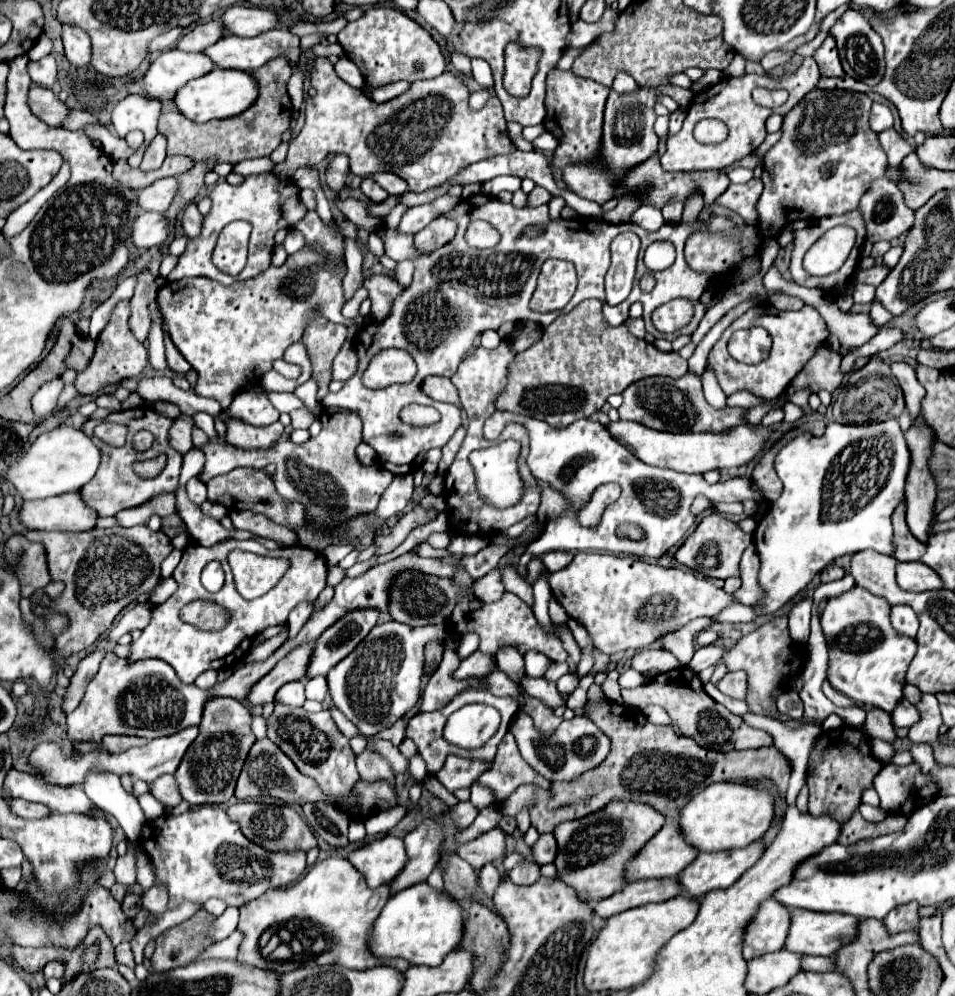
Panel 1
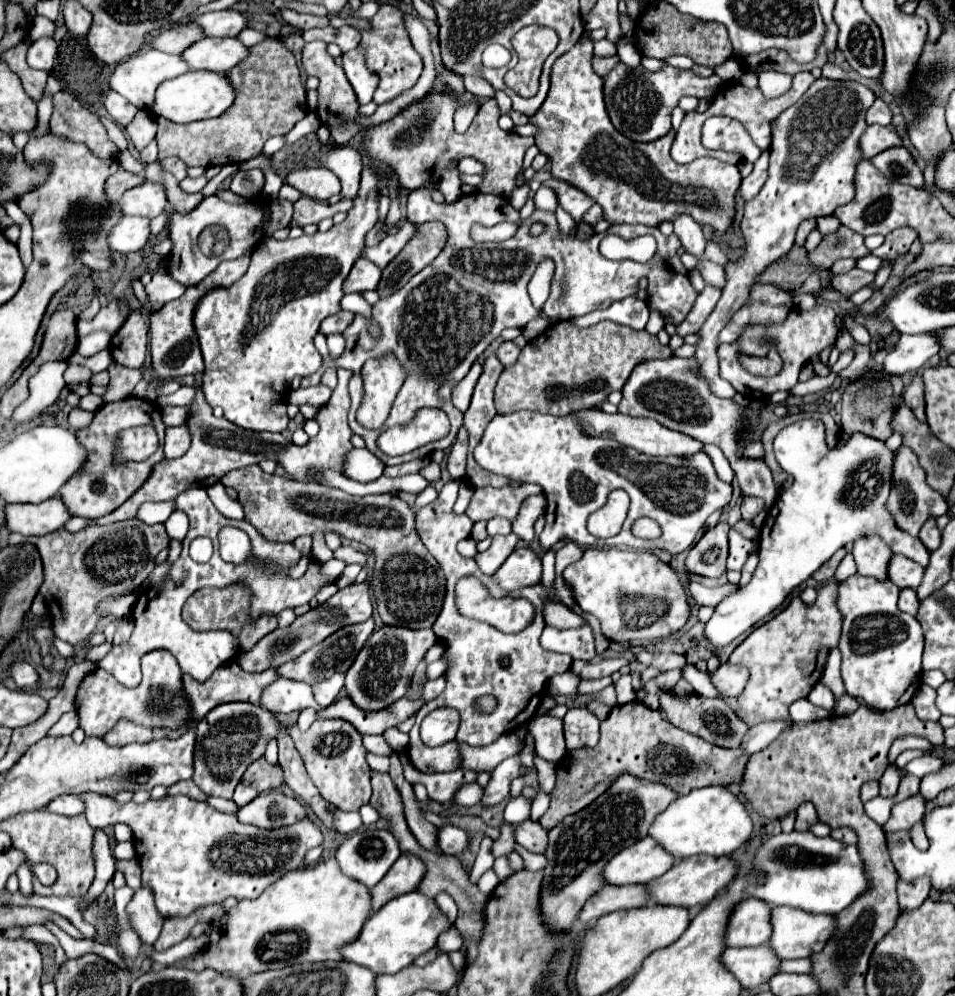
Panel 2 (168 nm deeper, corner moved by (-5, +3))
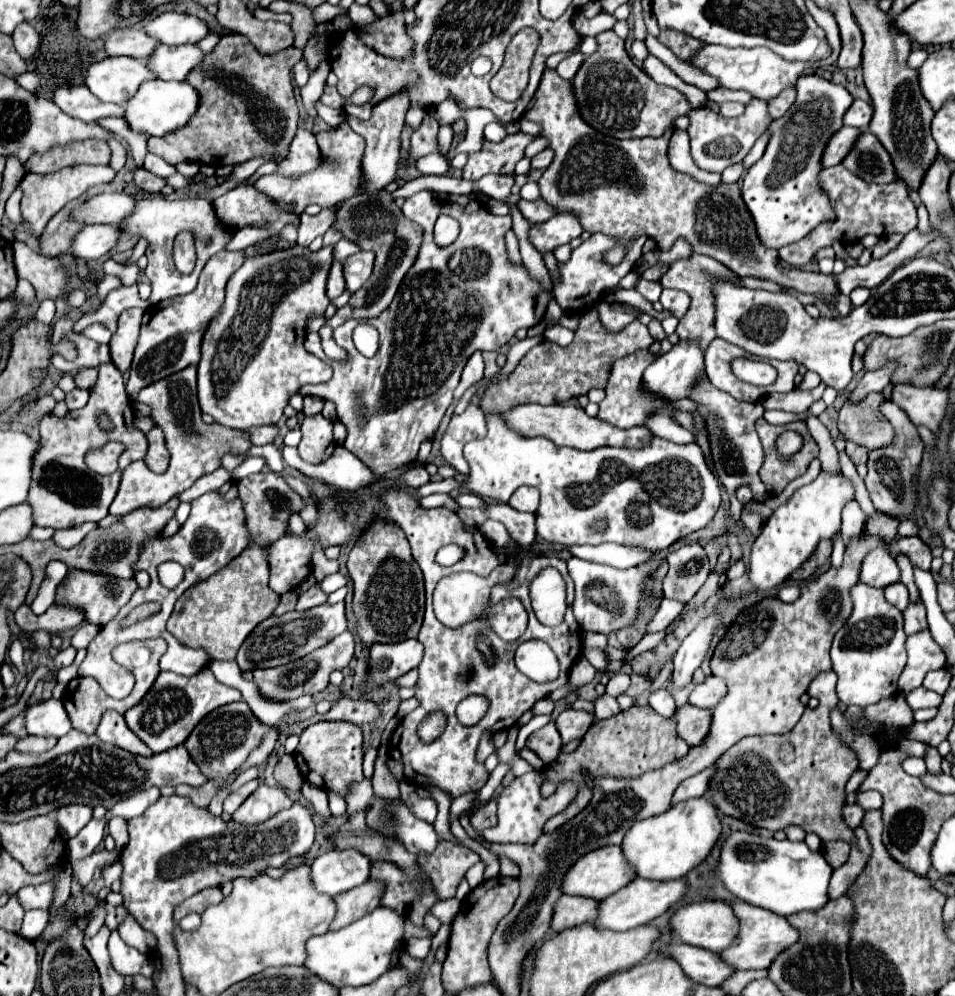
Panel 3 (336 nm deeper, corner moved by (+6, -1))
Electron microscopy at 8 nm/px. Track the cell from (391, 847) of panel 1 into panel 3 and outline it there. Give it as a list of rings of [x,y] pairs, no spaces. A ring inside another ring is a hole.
[[[332,849],[316,857],[312,863],[312,881],[326,895],[350,891],[370,879],[372,861],[358,849]]]

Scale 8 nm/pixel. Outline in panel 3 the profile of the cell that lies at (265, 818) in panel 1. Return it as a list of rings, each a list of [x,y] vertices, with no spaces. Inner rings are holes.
[[[260,785],[232,815],[232,821],[244,825],[258,825],[274,817],[278,811],[292,807],[292,799],[280,787]]]

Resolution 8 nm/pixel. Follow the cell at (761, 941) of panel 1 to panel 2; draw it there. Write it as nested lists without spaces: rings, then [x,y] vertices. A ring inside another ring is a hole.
[[[747,897],[733,907],[727,931],[727,947],[757,947],[765,945],[771,937],[771,907],[761,899]]]

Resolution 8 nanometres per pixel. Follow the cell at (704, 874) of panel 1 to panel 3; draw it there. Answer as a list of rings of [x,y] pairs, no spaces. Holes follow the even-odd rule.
[[[638,877],[600,903],[600,915],[594,925],[602,927],[602,929],[612,929],[612,931],[628,931],[628,929],[646,925],[652,919],[666,913],[672,905],[682,901],[686,891],[688,891],[686,877],[684,879],[668,879],[668,881],[654,881],[654,879]]]

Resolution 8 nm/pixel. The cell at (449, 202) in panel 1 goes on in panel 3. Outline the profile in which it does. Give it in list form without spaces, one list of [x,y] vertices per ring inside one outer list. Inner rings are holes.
[[[358,251],[344,261],[344,277],[348,291],[358,291],[360,285],[366,283],[366,279],[372,275],[374,257],[376,255],[372,251]]]

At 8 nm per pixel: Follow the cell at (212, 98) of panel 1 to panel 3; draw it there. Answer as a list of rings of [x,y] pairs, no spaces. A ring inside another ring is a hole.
[[[154,79],[140,85],[136,95],[126,103],[124,117],[134,131],[162,137],[176,129],[182,129],[184,123],[188,123],[188,119],[192,119],[192,115],[198,111],[198,105],[200,105],[200,93],[190,83]]]

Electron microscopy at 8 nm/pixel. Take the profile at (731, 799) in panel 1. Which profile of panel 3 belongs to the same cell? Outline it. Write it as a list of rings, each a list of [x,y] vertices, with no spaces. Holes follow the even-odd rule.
[[[706,797],[688,799],[672,805],[662,815],[636,821],[624,837],[622,849],[638,877],[646,879],[678,879],[700,865],[722,837],[722,821],[716,815],[716,805]]]

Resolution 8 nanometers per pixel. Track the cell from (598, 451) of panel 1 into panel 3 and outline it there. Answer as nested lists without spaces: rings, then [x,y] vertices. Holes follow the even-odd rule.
[[[488,415],[486,417],[486,425],[488,425],[488,433],[484,439],[474,439],[470,441],[466,447],[464,447],[464,457],[470,465],[470,477],[468,481],[464,483],[464,487],[468,491],[474,491],[476,495],[480,497],[486,497],[486,499],[494,499],[494,501],[509,501],[513,492],[522,487],[522,485],[530,485],[530,487],[536,487],[542,495],[542,509],[536,511],[536,533],[538,537],[542,537],[544,541],[550,541],[550,543],[562,543],[566,547],[572,547],[572,545],[600,545],[600,543],[620,543],[620,545],[642,545],[646,549],[666,549],[670,547],[672,543],[676,543],[678,539],[690,535],[692,531],[696,529],[702,529],[718,511],[720,507],[720,495],[722,495],[722,489],[720,489],[720,479],[710,471],[708,463],[706,463],[706,457],[704,453],[700,451],[698,445],[676,445],[672,441],[666,441],[666,439],[660,439],[660,437],[654,437],[654,441],[648,445],[648,449],[628,449],[628,447],[600,447],[600,449],[592,449],[592,451],[580,451],[580,449],[570,449],[570,447],[556,447],[550,439],[546,437],[526,437],[514,429],[510,429],[506,425],[504,419],[500,419],[500,415]],[[594,519],[606,519],[608,521],[608,527],[604,533],[594,533],[590,529],[592,521]]]

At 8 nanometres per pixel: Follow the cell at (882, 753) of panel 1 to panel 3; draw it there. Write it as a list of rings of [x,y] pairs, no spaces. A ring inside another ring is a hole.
[[[908,757],[908,759],[904,759],[904,761],[902,761],[902,769],[904,769],[908,775],[920,777],[920,775],[926,771],[926,763],[924,763],[924,759]]]

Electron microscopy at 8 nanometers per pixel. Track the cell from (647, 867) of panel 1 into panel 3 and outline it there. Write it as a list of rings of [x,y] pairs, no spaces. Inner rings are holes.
[[[612,845],[612,847],[602,847],[600,851],[592,851],[584,857],[580,857],[578,863],[574,863],[572,871],[564,877],[564,893],[568,895],[582,895],[582,897],[592,897],[592,899],[606,899],[608,895],[616,893],[620,887],[628,885],[634,879],[636,871],[628,863],[628,859],[622,853],[622,847]]]

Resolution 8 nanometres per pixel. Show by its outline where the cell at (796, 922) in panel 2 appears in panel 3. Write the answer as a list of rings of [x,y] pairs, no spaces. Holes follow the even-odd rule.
[[[734,903],[732,909],[740,919],[740,935],[736,937],[736,943],[728,947],[728,951],[720,953],[720,957],[736,969],[768,969],[776,961],[776,957],[788,947],[792,947],[800,937],[800,933],[784,917],[772,911],[764,911],[748,903]]]

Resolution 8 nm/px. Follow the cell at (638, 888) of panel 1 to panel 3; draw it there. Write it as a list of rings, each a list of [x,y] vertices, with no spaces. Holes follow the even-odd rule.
[[[562,895],[556,903],[556,911],[552,917],[552,931],[560,933],[568,927],[576,927],[582,923],[590,923],[598,917],[600,901],[590,897],[572,897]]]

